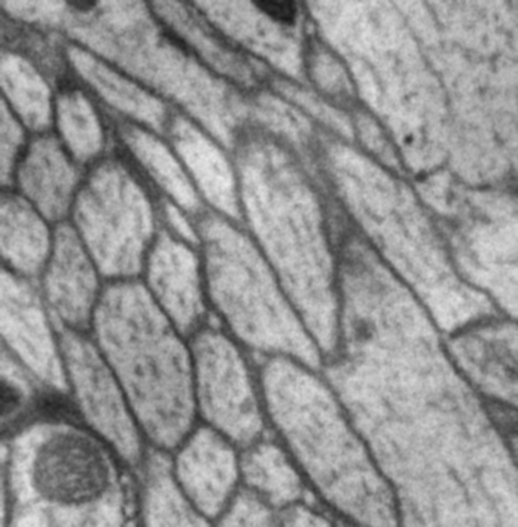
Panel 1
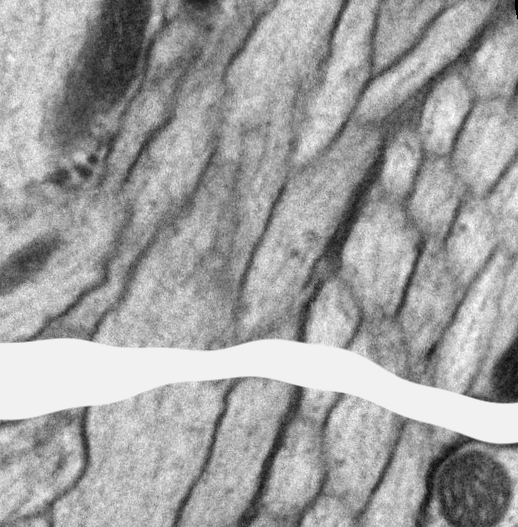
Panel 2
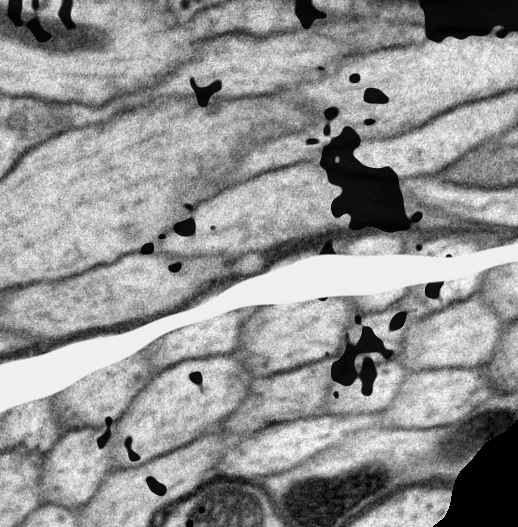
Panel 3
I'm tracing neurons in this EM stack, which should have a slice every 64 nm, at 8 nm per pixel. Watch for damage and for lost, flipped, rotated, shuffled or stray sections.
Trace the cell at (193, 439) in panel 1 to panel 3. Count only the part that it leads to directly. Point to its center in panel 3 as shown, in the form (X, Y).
(72, 472)

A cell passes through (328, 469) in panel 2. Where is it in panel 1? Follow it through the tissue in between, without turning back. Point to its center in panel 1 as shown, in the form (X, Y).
(154, 368)

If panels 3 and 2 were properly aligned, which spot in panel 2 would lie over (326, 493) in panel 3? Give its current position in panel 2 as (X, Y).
(516, 359)

